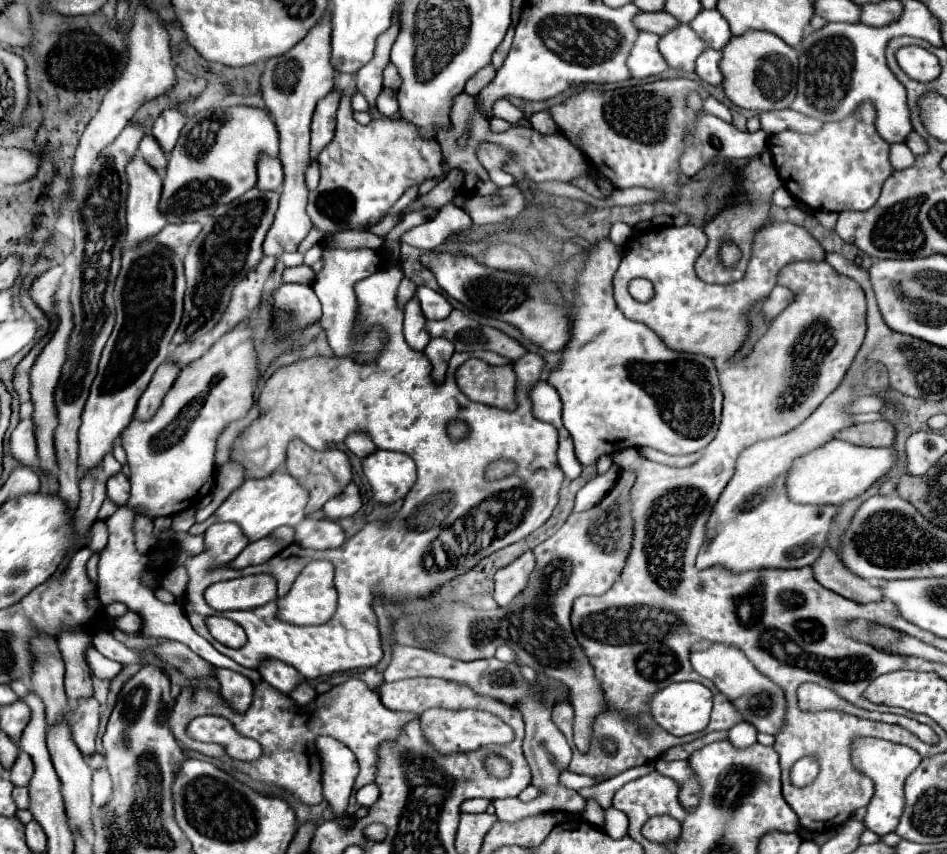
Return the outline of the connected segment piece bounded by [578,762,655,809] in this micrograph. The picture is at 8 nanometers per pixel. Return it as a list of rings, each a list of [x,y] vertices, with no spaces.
[[[648,762],[641,766],[626,770],[625,772],[603,781],[596,786],[583,788],[578,792],[586,800],[594,798],[602,808],[606,809],[612,807],[612,798],[616,790],[620,789],[624,784],[649,774],[654,770],[654,763]]]

